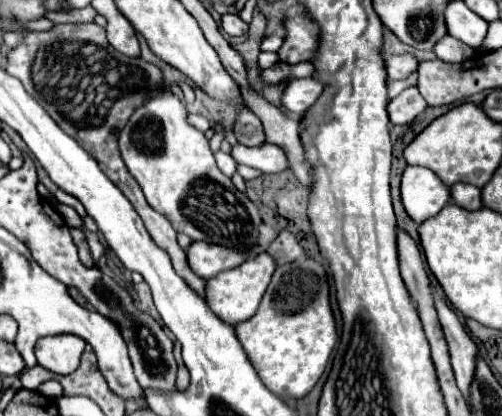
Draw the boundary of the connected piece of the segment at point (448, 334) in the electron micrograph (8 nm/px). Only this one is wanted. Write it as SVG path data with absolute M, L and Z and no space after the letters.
M431 287L435 309L439 311L439 323L443 327L447 345L449 345L449 355L451 355L451 367L457 379L457 387L461 393L467 397L473 373L475 373L475 359L477 359L477 345L473 339L467 335L463 329L459 317L455 311L437 295L437 291Z

